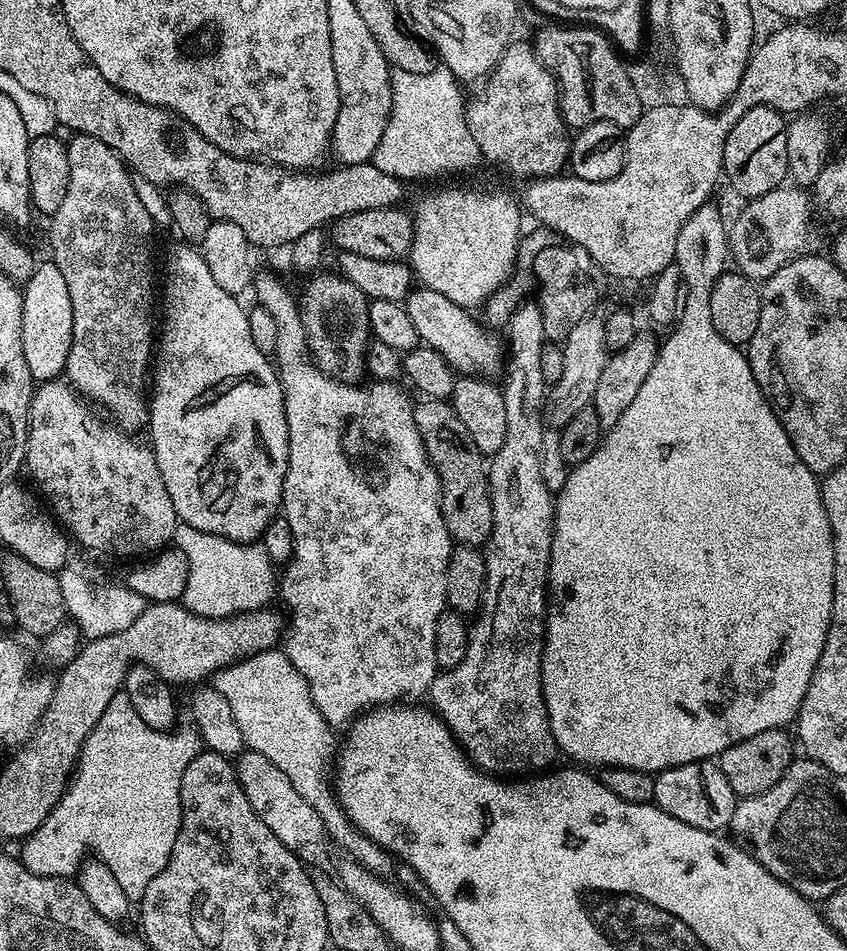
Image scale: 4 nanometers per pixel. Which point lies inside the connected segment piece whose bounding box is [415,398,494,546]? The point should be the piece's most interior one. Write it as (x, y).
(466, 505)

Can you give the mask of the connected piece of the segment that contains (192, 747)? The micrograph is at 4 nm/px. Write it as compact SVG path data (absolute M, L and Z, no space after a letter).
M116 699L116 728L100 728L100 732L88 735L67 792L54 806L50 822L23 841L19 861L26 870L39 876L72 878L86 860L84 852L92 852L88 854L94 854L95 859L114 872L128 898L139 902L146 886L150 886L150 882L162 874L166 862L170 862L182 822L182 774L186 774L186 766L190 766L202 750L202 741L192 726L181 732L158 732L145 723L140 724L141 719L132 716L134 706L128 708L129 704L129 700Z

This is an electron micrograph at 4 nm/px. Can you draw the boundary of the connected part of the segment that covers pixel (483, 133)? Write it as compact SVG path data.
M513 42L482 87L466 104L470 134L478 142L481 157L512 176L539 178L563 173L568 164L570 129L560 113L560 90L552 69L538 59L529 45L527 48Z

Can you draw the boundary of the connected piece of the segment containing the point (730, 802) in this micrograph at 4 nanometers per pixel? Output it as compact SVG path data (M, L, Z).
M712 760L690 762L655 773L655 778L656 807L678 818L678 822L686 822L686 826L698 826L698 830L707 832L720 832L731 825L738 797L734 790L730 790L730 782L726 782L726 774L722 774L719 763Z

